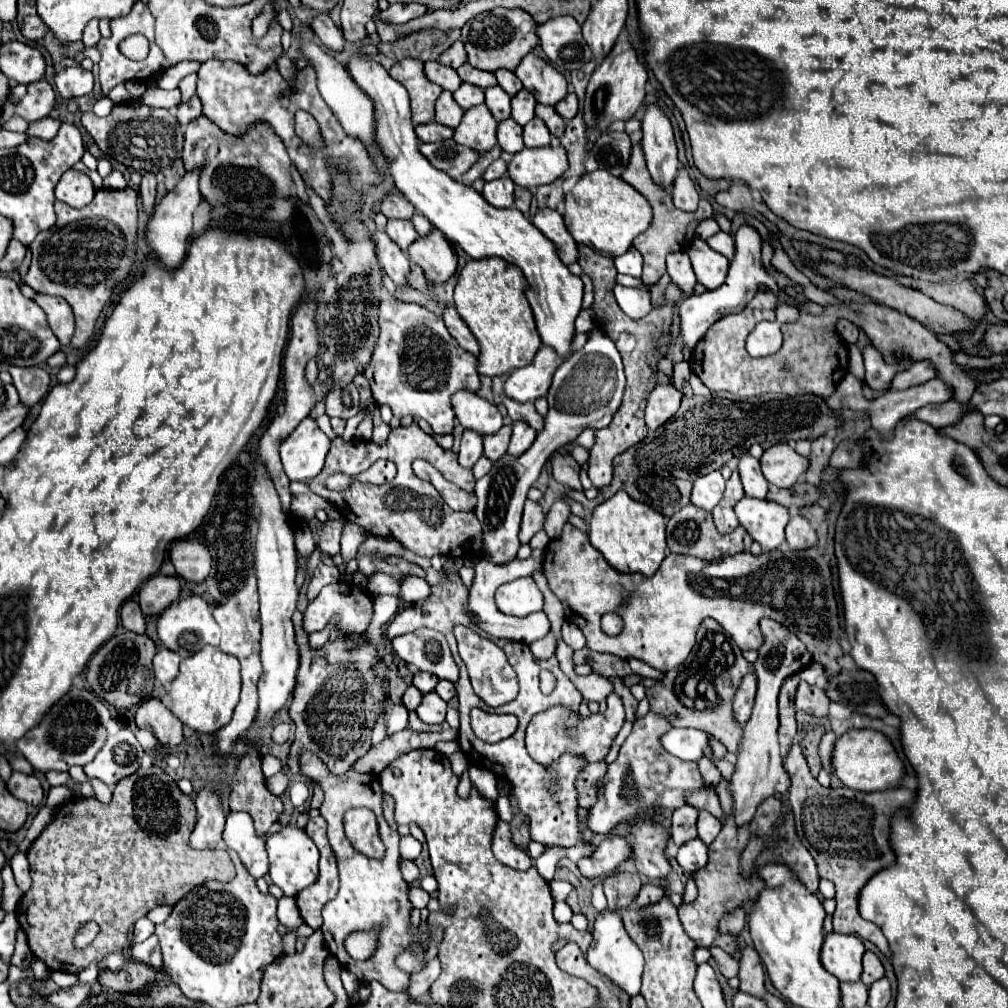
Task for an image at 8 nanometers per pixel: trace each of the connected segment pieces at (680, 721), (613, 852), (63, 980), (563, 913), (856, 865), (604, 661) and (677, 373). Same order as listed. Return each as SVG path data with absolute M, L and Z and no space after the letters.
M706 619L706 623L698 629L696 645L686 663L682 663L682 667L674 667L656 685L646 689L650 711L666 715L672 727L694 727L712 733L730 753L736 753L742 739L742 727L732 721L732 697L742 677L752 671L752 663L742 657L730 635L726 635L714 619Z
M606 837L592 857L580 859L578 869L584 877L608 877L614 869L632 855L630 843L624 837Z
M53 971L51 979L56 985L60 985L62 989L66 989L66 987L72 987L76 983L78 976L77 974L68 973L67 971Z
M560 901L560 903L554 905L554 919L558 923L568 923L570 917L572 917L572 909L564 901Z
M795 743L784 757L784 769L790 775L788 803L796 819L796 833L802 845L812 853L818 865L820 879L830 879L836 885L834 931L868 939L890 959L890 949L886 945L886 937L882 935L880 927L870 921L864 921L858 915L858 891L874 873L894 863L896 857L888 843L890 819L902 807L902 803L910 807L916 793L904 787L876 791L876 793L862 793L848 787L824 789L810 775L802 749Z
M590 649L574 651L574 663L576 665L588 663L594 673L598 673L606 679L626 677L626 675L632 673L632 669L628 667L628 661L614 657L614 655L608 655L608 653L596 653L596 651L590 651Z
M682 361L682 363L678 363L678 365L674 367L674 377L672 377L672 381L674 381L674 385L676 385L678 389L682 389L682 383L684 383L686 379L690 379L690 375L692 375L690 365Z

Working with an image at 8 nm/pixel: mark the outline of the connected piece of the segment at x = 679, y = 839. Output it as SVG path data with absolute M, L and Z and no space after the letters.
M684 805L684 807L678 807L672 815L672 827L670 827L670 833L672 833L672 841L680 847L692 839L696 839L696 819L698 819L698 811L690 805Z

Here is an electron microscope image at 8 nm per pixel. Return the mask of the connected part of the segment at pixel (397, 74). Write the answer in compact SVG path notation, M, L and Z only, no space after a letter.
M402 59L392 65L390 75L402 83L410 95L414 125L434 119L434 103L442 93L442 87L430 83L424 75L424 63L420 59Z

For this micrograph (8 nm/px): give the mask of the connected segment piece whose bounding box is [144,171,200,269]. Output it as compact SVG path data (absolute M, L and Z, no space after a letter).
M190 171L182 177L182 181L174 187L174 191L166 193L162 201L156 205L154 215L150 217L146 225L146 243L150 247L150 253L158 259L162 259L166 269L176 269L182 265L186 255L188 237L192 233L192 213L200 203L200 191L198 191L198 171Z

